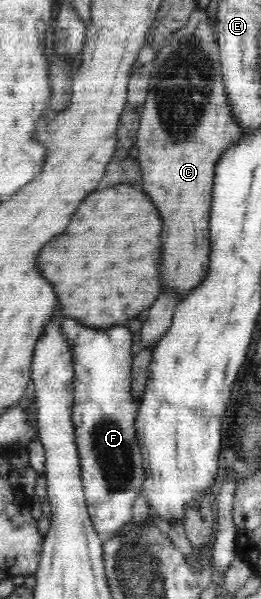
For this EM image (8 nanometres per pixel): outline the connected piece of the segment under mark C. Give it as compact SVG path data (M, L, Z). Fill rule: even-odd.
M213 21L189 24L167 38L167 45L153 60L149 96L143 104L137 138L143 190L163 220L161 282L165 288L175 288L181 299L197 289L209 272L215 164L244 134L226 95L217 40Z

